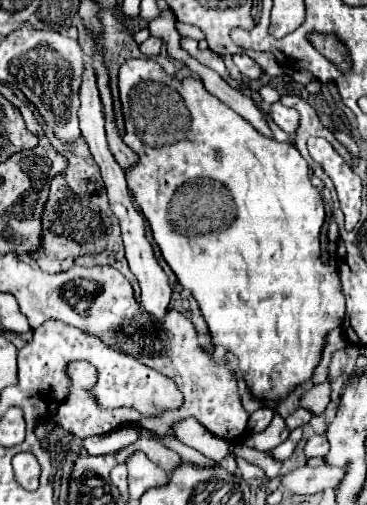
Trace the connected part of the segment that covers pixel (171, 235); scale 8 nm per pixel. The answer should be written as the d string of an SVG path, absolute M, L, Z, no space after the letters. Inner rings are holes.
M127 59L119 67L119 99L127 101L139 81L163 81L163 85L171 85L171 89L179 89L179 97L183 97L183 105L187 105L187 113L191 113L191 129L187 129L187 137L175 141L175 145L151 147L139 141L135 121L125 121L127 133L123 141L139 155L137 167L127 171L129 189L151 225L153 239L163 259L169 263L179 283L197 299L215 347L221 345L237 355L239 369L245 371L249 389L253 395L263 397L263 405L274 411L271 425L265 431L248 434L243 441L251 449L269 451L289 437L285 420L277 413L279 399L313 375L321 359L327 331L339 327L345 317L339 273L323 265L319 257L319 231L325 219L321 195L309 181L307 161L293 145L279 143L255 131L241 115L211 95L201 79L187 77L179 81L167 75L153 59ZM187 185L195 187L195 195L179 197L179 211L169 211L175 193Z

